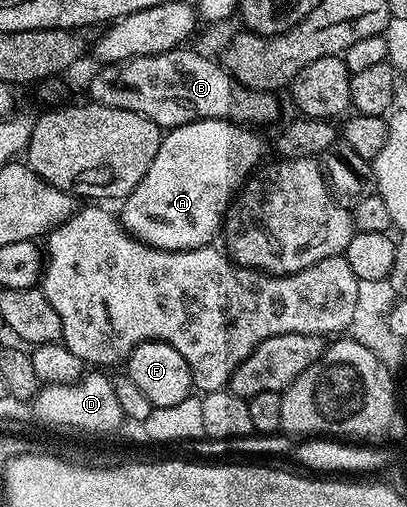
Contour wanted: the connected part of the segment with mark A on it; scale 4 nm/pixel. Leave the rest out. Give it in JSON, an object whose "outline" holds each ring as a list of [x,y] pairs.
{"outline":[[[213,118],[171,127],[161,137],[150,172],[123,199],[124,207],[118,210],[120,223],[133,238],[159,250],[197,250],[213,245],[228,205],[261,165],[264,142],[256,134],[241,123]]]}

